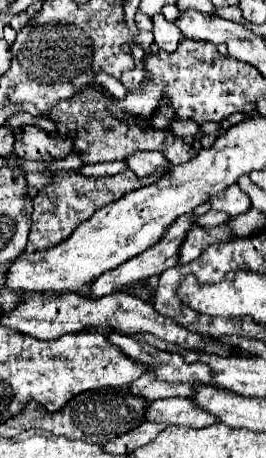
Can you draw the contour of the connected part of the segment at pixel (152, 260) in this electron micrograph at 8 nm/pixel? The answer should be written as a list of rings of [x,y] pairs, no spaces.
[[[179,216],[171,226],[169,226],[169,232],[165,232],[165,236],[153,244],[153,248],[147,248],[141,256],[133,256],[133,260],[127,260],[125,264],[117,266],[115,270],[109,270],[105,274],[101,274],[93,284],[91,284],[91,292],[87,298],[101,298],[105,294],[113,294],[113,292],[119,292],[121,288],[127,288],[129,284],[133,282],[143,282],[147,280],[149,276],[153,274],[163,274],[165,270],[173,268],[177,264],[177,252],[179,252],[179,246],[187,234],[187,230],[191,228],[191,222],[189,222],[189,216]]]

